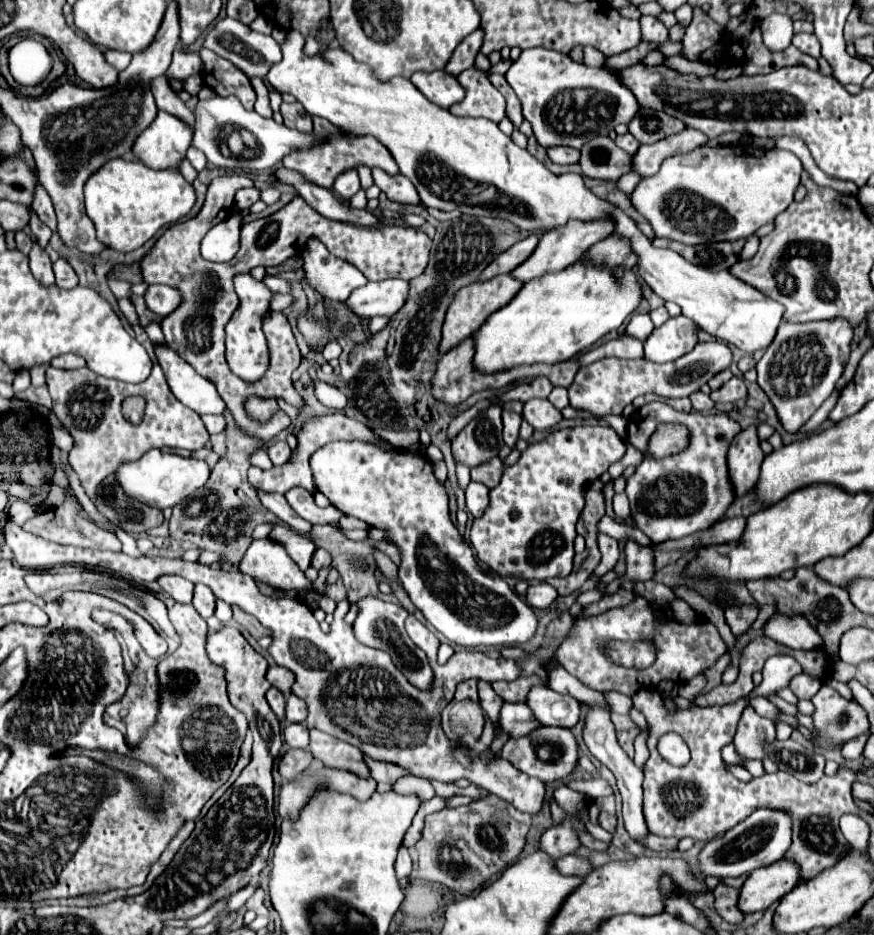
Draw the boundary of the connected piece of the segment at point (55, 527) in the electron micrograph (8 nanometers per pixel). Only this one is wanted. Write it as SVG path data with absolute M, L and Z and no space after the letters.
M69 497L55 511L42 512L29 519L23 529L59 545L99 551L121 551L121 541L117 539L117 535L81 519L77 515L77 509L79 503L75 501L75 497Z

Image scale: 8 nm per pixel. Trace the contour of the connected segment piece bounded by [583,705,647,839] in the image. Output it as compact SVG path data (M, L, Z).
M587 707L587 713L585 713L585 725L583 725L583 739L585 739L585 745L587 749L591 751L593 757L597 757L605 767L611 769L611 773L615 775L617 779L617 787L619 787L619 793L621 793L621 799L623 799L623 819L625 819L625 829L629 831L629 835L633 839L641 839L643 835L647 835L647 825L645 825L645 817L643 817L643 809L641 809L641 803L643 803L643 789L641 789L641 783L643 783L643 771L633 763L633 759L629 759L623 749L619 747L617 739L615 739L615 727L611 723L611 717L609 717L609 711L603 709L603 707Z

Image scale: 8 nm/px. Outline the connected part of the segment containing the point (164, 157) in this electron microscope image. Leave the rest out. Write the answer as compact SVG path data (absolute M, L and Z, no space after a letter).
M159 111L157 119L133 143L133 155L151 169L179 169L193 131L177 117Z

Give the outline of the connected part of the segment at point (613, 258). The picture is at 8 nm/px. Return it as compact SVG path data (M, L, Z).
M609 235L607 239L595 243L581 259L589 259L595 263L603 263L605 267L635 267L637 263L637 255L633 255L633 251L629 251L629 239L621 237L621 235Z

